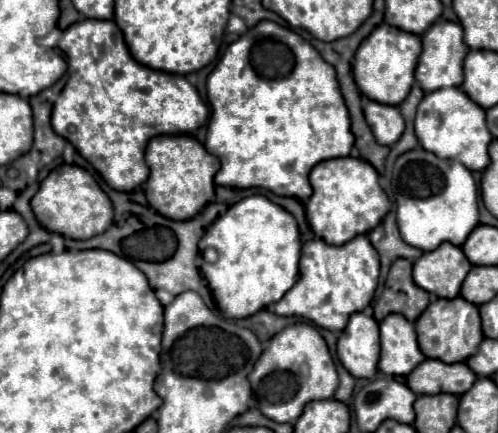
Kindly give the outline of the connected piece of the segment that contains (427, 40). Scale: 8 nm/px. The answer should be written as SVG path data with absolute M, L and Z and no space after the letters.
M437 20L423 36L423 52L419 56L417 68L415 68L415 80L423 88L423 92L433 92L439 88L449 86L461 86L463 82L463 58L469 52L467 44L463 42L463 28L461 24L449 22L449 20Z

